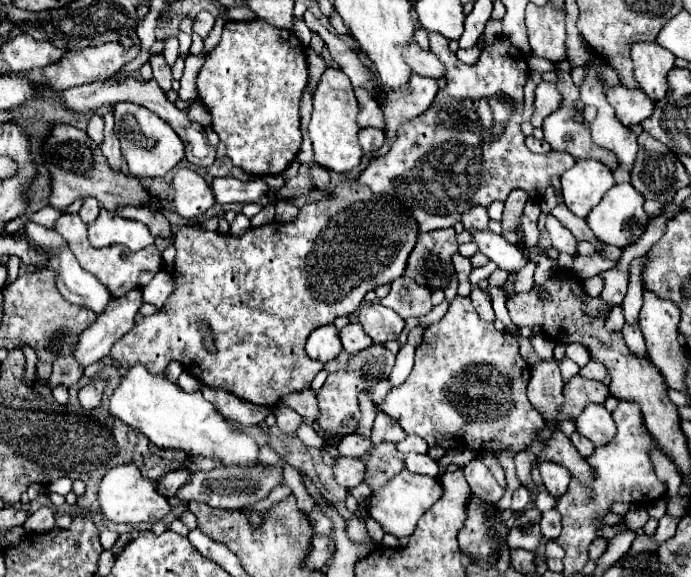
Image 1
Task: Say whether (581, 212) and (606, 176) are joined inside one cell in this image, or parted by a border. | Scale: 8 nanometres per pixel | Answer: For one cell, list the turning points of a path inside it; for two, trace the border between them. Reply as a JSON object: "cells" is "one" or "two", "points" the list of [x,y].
{"cells":"one","points":[[581,200]]}

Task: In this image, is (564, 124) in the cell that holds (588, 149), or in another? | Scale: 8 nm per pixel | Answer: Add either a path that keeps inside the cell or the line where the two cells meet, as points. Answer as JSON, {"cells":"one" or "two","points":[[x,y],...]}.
{"cells":"one","points":[[578,137]]}

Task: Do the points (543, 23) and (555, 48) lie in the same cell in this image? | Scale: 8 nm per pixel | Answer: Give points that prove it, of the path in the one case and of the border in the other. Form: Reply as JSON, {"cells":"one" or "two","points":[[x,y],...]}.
{"cells":"one","points":[[551,48]]}

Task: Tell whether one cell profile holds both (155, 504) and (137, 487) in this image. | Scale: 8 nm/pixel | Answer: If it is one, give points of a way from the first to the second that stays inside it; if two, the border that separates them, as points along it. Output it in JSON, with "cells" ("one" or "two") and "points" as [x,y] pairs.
{"cells":"one","points":[[151,505]]}

